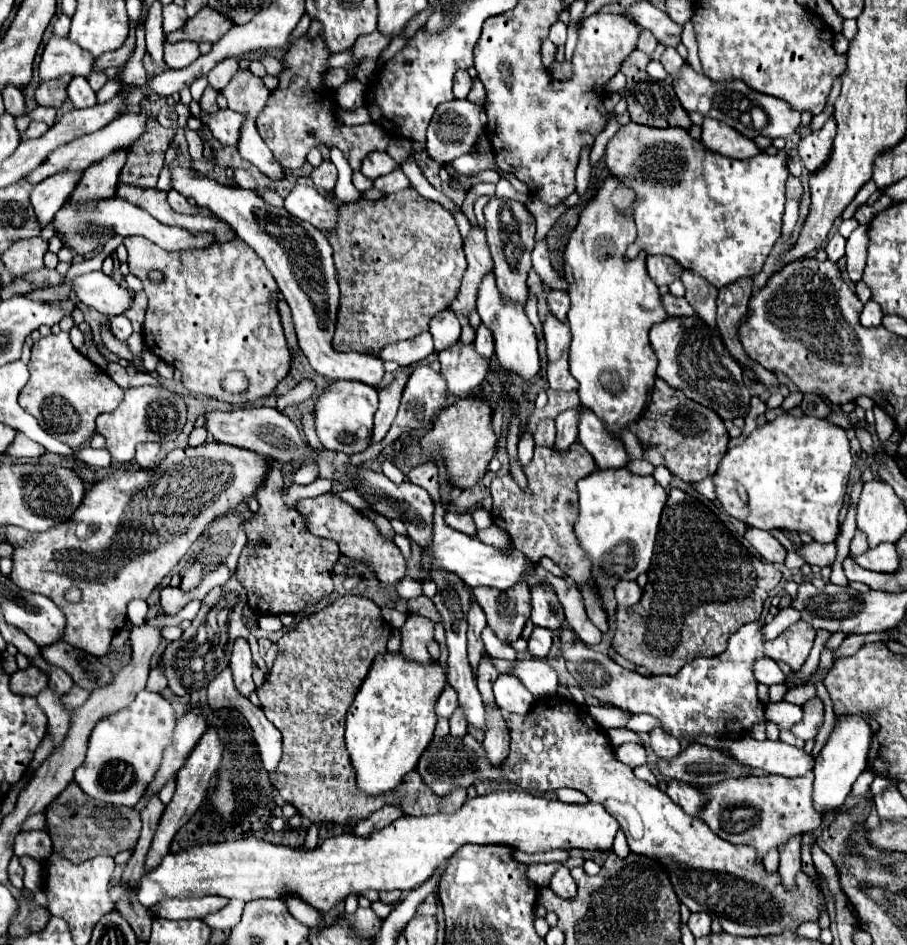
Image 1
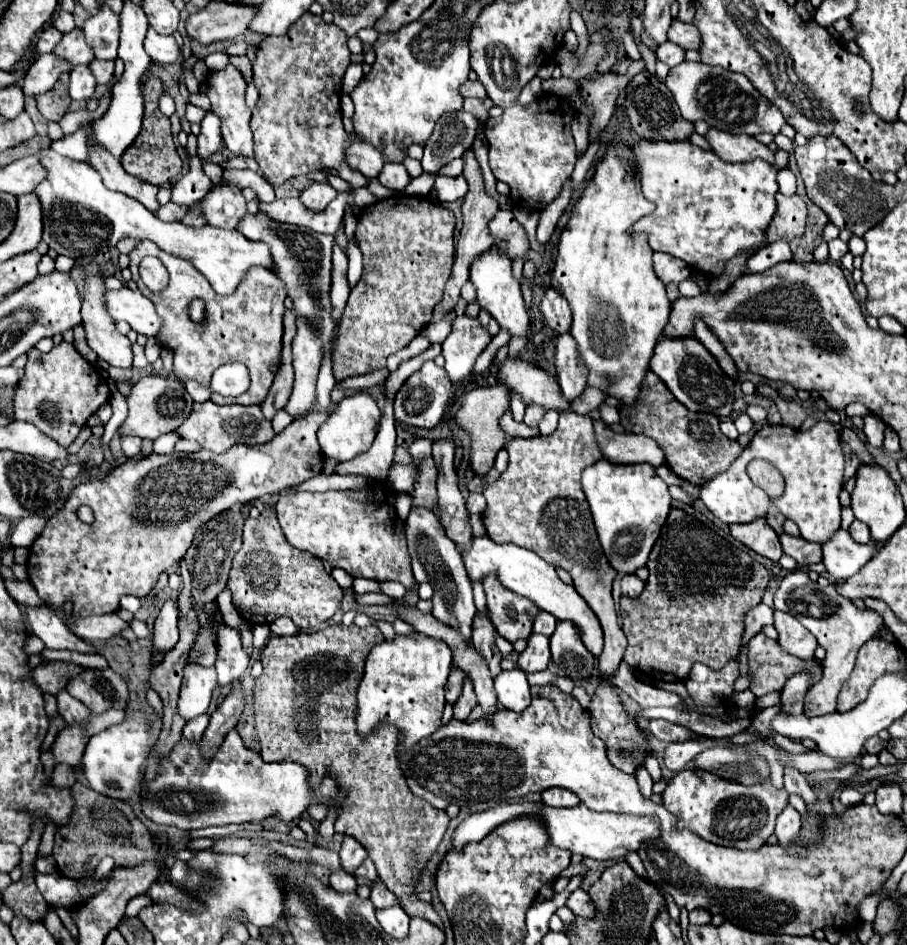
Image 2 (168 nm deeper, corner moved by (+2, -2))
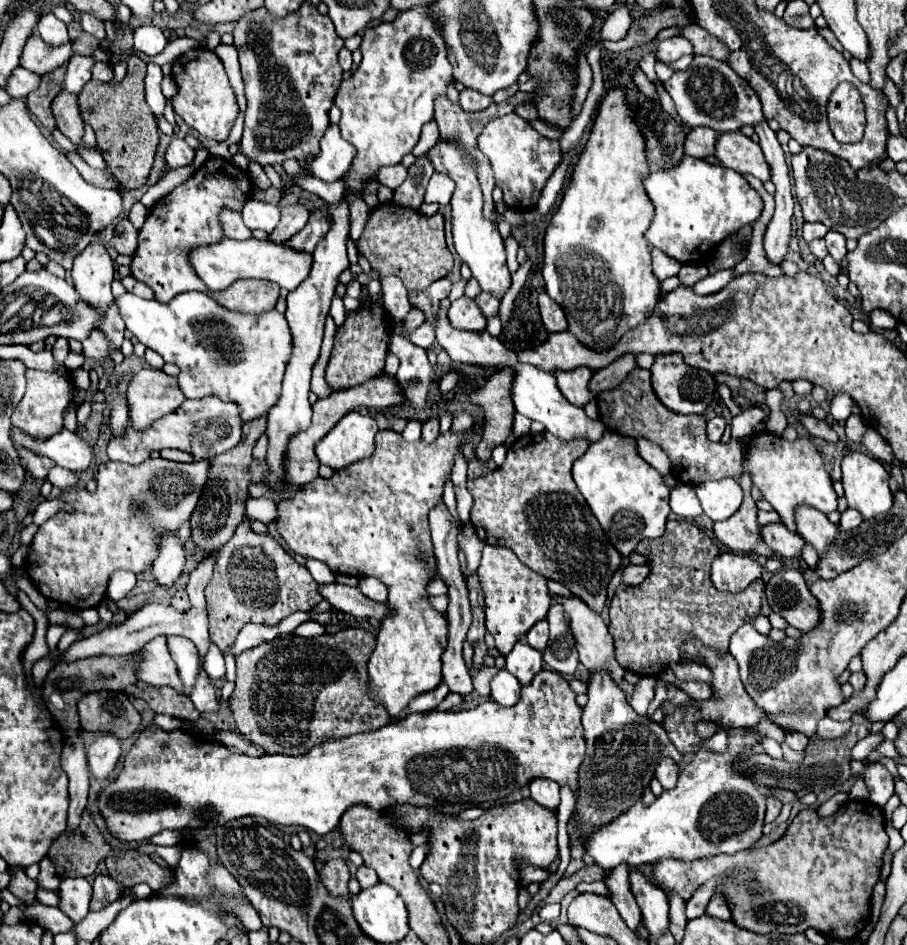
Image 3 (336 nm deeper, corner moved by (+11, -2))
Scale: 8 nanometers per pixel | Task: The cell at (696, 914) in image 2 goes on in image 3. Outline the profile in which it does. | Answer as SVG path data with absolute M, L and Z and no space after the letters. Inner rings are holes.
M716 879L714 881L708 881L708 885L704 885L704 889L698 889L694 893L694 897L690 897L690 901L686 901L686 917L688 919L696 919L696 917L702 917L706 913L706 907L710 903L710 897L716 889Z

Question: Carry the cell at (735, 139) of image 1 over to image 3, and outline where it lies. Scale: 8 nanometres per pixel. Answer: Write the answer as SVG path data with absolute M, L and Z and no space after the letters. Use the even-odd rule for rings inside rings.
M740 131L736 133L720 133L716 141L714 157L724 165L732 167L742 175L754 175L760 181L770 179L770 169L764 161L764 153L758 143L744 137Z

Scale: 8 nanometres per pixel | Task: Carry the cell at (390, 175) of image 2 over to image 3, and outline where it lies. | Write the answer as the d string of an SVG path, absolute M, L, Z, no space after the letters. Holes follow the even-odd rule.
M398 163L398 165L394 165L394 167L382 167L382 169L378 171L378 181L380 181L382 185L390 187L390 189L396 189L398 185L404 183L406 171L408 171L408 169L406 169L402 163Z

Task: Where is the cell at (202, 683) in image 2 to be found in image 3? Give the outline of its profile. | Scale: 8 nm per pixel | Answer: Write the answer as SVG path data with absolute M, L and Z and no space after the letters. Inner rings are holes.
M168 637L168 649L178 667L178 675L182 681L182 695L190 695L202 667L200 653L196 645L186 637Z

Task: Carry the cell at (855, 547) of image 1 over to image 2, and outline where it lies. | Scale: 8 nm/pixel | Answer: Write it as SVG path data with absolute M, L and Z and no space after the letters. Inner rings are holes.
M855 519L855 521L851 523L849 533L851 533L851 535L853 535L853 539L855 539L855 541L859 541L859 543L871 543L869 527L867 527L863 521L859 521L859 519Z

